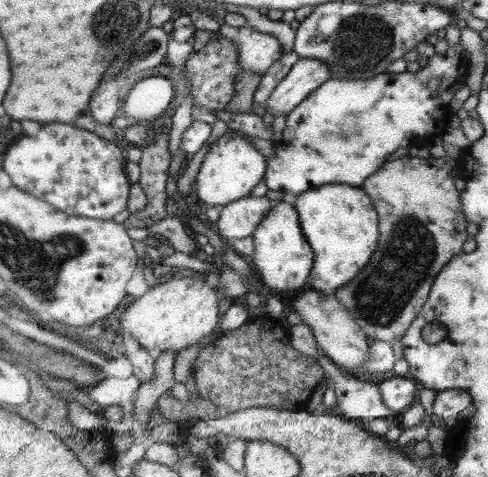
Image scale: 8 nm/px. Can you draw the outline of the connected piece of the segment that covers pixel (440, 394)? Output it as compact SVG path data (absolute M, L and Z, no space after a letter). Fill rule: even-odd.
M464 389L438 391L435 394L432 412L440 418L443 426L447 426L456 423L458 414L472 402L472 395Z

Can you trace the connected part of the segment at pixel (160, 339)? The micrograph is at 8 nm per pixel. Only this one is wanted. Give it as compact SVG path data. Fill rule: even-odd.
M188 276L155 285L140 298L131 299L120 319L121 336L128 331L154 357L164 351L179 352L209 336L218 325L219 293L211 280Z

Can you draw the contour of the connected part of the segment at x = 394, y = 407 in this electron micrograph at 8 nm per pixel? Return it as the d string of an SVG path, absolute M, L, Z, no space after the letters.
M395 375L386 376L384 381L378 385L382 401L388 410L394 411L397 415L401 415L418 399L421 389L416 380Z

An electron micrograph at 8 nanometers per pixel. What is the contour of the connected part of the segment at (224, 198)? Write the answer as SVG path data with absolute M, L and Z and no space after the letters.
M236 131L226 132L216 142L209 146L205 159L196 177L196 191L198 200L208 206L224 206L240 198L249 197L252 188L263 180L266 172L267 158L254 148L248 140L248 135L236 134Z

